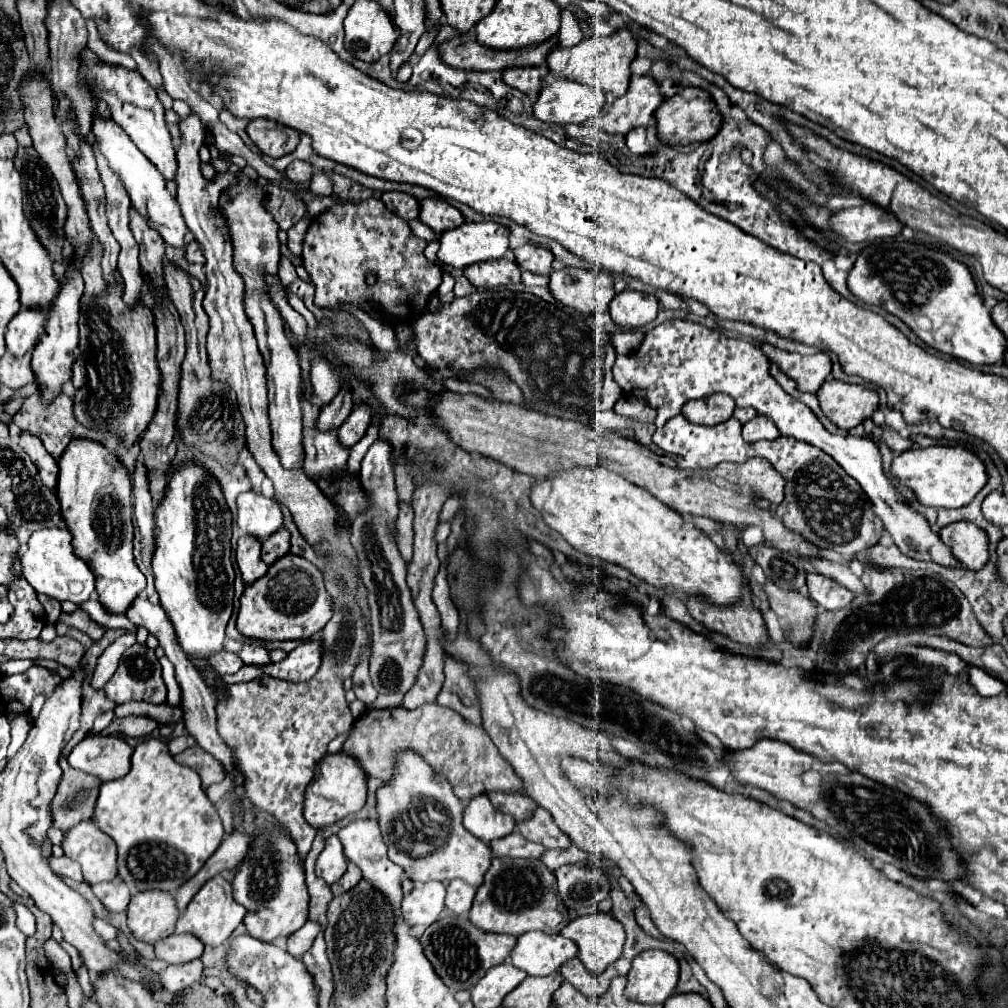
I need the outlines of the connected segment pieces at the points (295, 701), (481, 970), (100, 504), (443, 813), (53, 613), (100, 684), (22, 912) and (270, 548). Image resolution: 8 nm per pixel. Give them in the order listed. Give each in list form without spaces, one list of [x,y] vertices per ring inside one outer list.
[[[328,555],[324,557],[322,573],[326,591],[332,597],[334,615],[318,635],[322,641],[322,665],[318,673],[306,683],[282,679],[236,683],[220,689],[224,699],[216,705],[218,733],[232,749],[236,769],[244,779],[246,799],[286,825],[302,859],[306,859],[316,835],[316,829],[310,827],[302,815],[304,791],[312,781],[316,763],[326,755],[328,743],[354,723],[342,683],[352,675],[356,659],[368,645],[364,617],[354,601],[356,575],[350,571],[348,561]]]
[[[444,917],[424,931],[420,943],[424,947],[426,959],[432,963],[438,977],[446,983],[446,987],[452,993],[456,993],[460,989],[470,991],[488,973],[488,969],[504,963],[504,959],[516,945],[516,937],[484,933],[478,927],[474,927],[466,917]]]
[[[74,439],[58,459],[58,487],[56,495],[62,505],[62,515],[68,523],[68,529],[74,537],[74,553],[86,561],[86,565],[96,575],[96,591],[100,595],[102,605],[110,613],[126,613],[132,605],[134,597],[146,587],[146,577],[138,569],[134,555],[132,555],[132,539],[134,539],[134,525],[132,525],[132,479],[130,471],[114,457],[102,443],[90,439]]]
[[[402,751],[396,759],[396,775],[394,779],[378,789],[378,821],[382,829],[384,843],[388,845],[388,857],[396,865],[400,865],[406,873],[406,877],[414,883],[426,883],[426,881],[452,881],[452,879],[464,879],[466,883],[478,887],[484,879],[484,873],[490,867],[492,853],[490,847],[476,839],[472,833],[468,833],[462,825],[464,815],[464,803],[452,793],[452,787],[446,777],[436,775],[432,767],[414,751]]]
[[[37,594],[37,597],[45,609],[45,615],[48,619],[47,621],[52,624],[57,623],[57,619],[62,612],[60,602],[52,598],[50,599],[46,595],[42,594]]]
[[[126,631],[122,637],[118,637],[98,659],[98,665],[92,673],[92,679],[90,679],[90,685],[94,691],[100,691],[104,689],[104,685],[108,683],[110,675],[114,675],[116,667],[118,667],[118,661],[122,657],[122,653],[136,641],[136,633],[134,631]]]
[[[12,903],[14,911],[16,911],[16,925],[24,935],[32,935],[34,933],[34,915],[26,909],[26,905],[22,903]]]
[[[282,527],[264,541],[262,559],[266,565],[272,565],[280,557],[284,557],[288,551],[290,551],[290,531],[286,527]]]

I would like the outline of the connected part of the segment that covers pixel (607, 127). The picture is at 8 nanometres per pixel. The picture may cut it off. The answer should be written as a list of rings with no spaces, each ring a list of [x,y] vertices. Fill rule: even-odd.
[[[632,75],[628,91],[604,107],[602,131],[626,135],[636,127],[648,127],[654,123],[654,113],[662,101],[664,97],[652,75]]]

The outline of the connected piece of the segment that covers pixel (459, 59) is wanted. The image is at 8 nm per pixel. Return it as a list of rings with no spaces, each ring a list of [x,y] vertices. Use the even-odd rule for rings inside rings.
[[[556,35],[546,39],[546,43],[538,43],[538,47],[530,47],[530,51],[486,51],[476,39],[452,39],[440,47],[444,63],[458,69],[472,71],[496,71],[508,67],[530,67],[542,65],[546,55],[556,47]]]

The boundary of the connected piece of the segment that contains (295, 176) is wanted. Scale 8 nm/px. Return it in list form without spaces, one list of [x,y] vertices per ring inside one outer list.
[[[292,161],[286,169],[286,177],[292,181],[292,183],[306,183],[310,181],[312,177],[312,163],[308,161]]]

